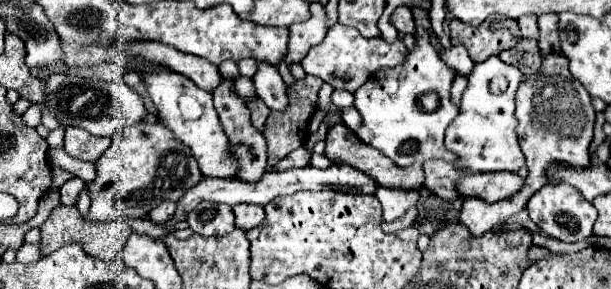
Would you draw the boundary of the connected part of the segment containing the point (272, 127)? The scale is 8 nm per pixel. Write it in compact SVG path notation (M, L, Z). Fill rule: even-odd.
M305 77L301 81L297 81L293 87L289 87L289 109L285 113L271 113L267 117L265 123L265 139L267 139L267 165L275 165L277 161L281 161L285 155L289 155L291 151L295 151L297 147L301 147L309 135L307 125L311 115L317 109L317 97L319 97L319 89L321 89L323 81L317 77Z

